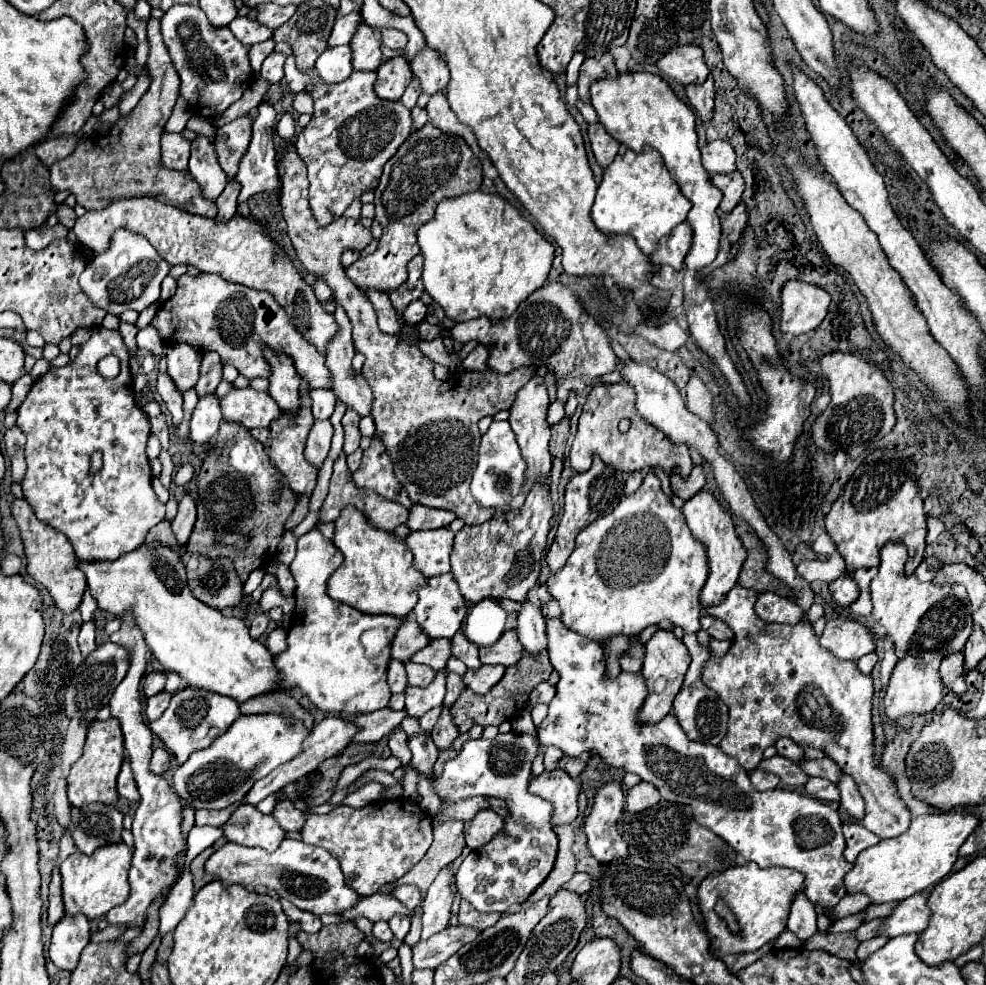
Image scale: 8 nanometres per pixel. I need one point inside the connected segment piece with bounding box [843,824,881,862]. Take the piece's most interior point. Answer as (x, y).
(858, 838)

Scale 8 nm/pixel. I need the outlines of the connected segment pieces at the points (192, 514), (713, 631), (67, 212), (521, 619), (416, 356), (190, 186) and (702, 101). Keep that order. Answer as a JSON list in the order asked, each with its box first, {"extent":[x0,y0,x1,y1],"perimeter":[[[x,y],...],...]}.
[{"extent":[171,494,197,546],"perimeter":[[[185,494],[183,500],[179,502],[179,512],[175,516],[175,520],[171,522],[171,528],[179,540],[179,544],[183,546],[189,536],[191,536],[191,530],[195,526],[195,518],[197,518],[197,508],[195,508],[195,500],[191,494]]]},{"extent":[701,614,735,640],"perimeter":[[[707,614],[701,618],[701,628],[705,632],[709,632],[709,636],[713,636],[717,640],[733,640],[733,636],[735,636],[733,630],[725,622],[721,622],[717,618],[711,618]]]},{"extent":[57,206,75,230],"perimeter":[[[61,206],[59,210],[57,210],[57,218],[59,218],[59,222],[63,224],[63,226],[67,226],[69,230],[73,228],[73,224],[75,224],[75,212],[73,212],[73,208],[69,208],[69,206]]]},{"extent":[517,600,547,656],"perimeter":[[[529,600],[521,602],[521,610],[517,614],[517,634],[523,650],[531,656],[539,656],[547,650],[547,634],[545,634],[545,618],[539,608],[535,608]]]},{"extent":[277,144,535,526],"perimeter":[[[279,144],[281,160],[277,164],[279,178],[283,182],[281,210],[287,222],[287,236],[301,260],[303,268],[321,278],[331,288],[335,302],[343,306],[351,324],[353,324],[353,342],[355,350],[365,356],[363,376],[369,382],[375,402],[373,402],[373,420],[377,426],[375,436],[383,440],[387,452],[395,464],[395,476],[403,482],[411,502],[451,510],[465,524],[475,526],[493,518],[495,510],[483,508],[471,496],[471,472],[475,466],[475,454],[479,446],[481,432],[477,428],[483,416],[493,416],[501,410],[509,410],[515,402],[515,396],[523,384],[527,384],[535,368],[519,368],[511,374],[491,374],[487,372],[469,372],[461,370],[457,380],[439,382],[433,376],[435,362],[429,360],[417,348],[417,332],[413,326],[405,326],[403,332],[407,340],[383,334],[377,328],[377,312],[367,300],[365,292],[359,290],[345,274],[341,266],[341,254],[349,248],[365,250],[371,242],[371,232],[361,226],[359,220],[339,218],[331,226],[319,230],[315,226],[309,202],[307,202],[307,166],[299,158],[293,144]]]},{"extent":[49,18,217,218],"perimeter":[[[149,18],[147,38],[149,38],[147,68],[151,72],[151,86],[149,86],[147,94],[139,100],[139,104],[127,118],[121,118],[113,126],[113,130],[109,134],[105,134],[105,136],[97,134],[91,138],[83,138],[71,156],[55,162],[49,168],[51,186],[55,186],[57,192],[71,190],[75,194],[77,202],[85,210],[103,210],[119,198],[153,196],[165,204],[185,210],[189,214],[215,218],[215,214],[217,214],[215,202],[205,202],[205,198],[199,194],[199,188],[195,186],[195,178],[191,178],[189,172],[167,170],[161,162],[159,140],[161,140],[163,126],[165,126],[167,118],[171,116],[171,110],[179,96],[179,74],[171,62],[171,56],[167,54],[167,48],[163,46],[159,20]]]},{"extent":[687,76,715,124],"perimeter":[[[709,76],[703,84],[689,84],[687,88],[687,100],[701,118],[703,124],[707,124],[713,118],[713,98],[715,98],[715,88],[713,88],[713,76]]]}]

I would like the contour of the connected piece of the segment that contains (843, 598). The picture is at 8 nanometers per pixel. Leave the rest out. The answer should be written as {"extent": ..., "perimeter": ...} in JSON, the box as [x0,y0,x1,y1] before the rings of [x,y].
{"extent":[829,574,859,606],"perimeter":[[[845,574],[845,576],[839,576],[835,582],[829,584],[829,592],[833,596],[833,600],[839,604],[839,606],[849,606],[853,600],[857,600],[859,596],[859,588],[855,584],[855,580]]]}

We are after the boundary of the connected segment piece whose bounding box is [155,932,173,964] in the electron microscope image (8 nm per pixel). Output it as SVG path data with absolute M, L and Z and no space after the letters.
M173 932L171 934L167 934L163 940L161 940L161 946L159 946L159 950L157 950L157 958L155 960L159 960L159 962L167 962L167 958L169 958L169 954L171 954L171 950L173 950Z

